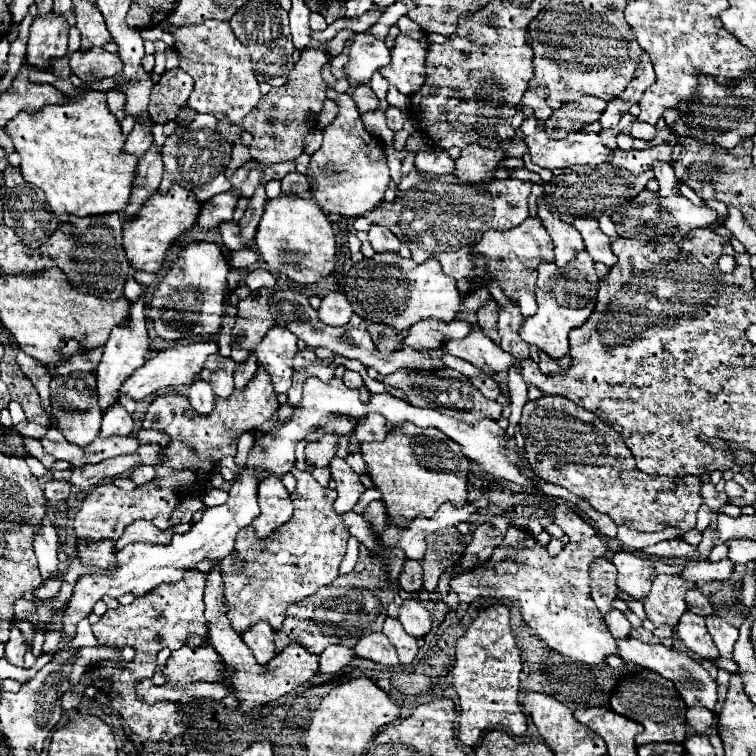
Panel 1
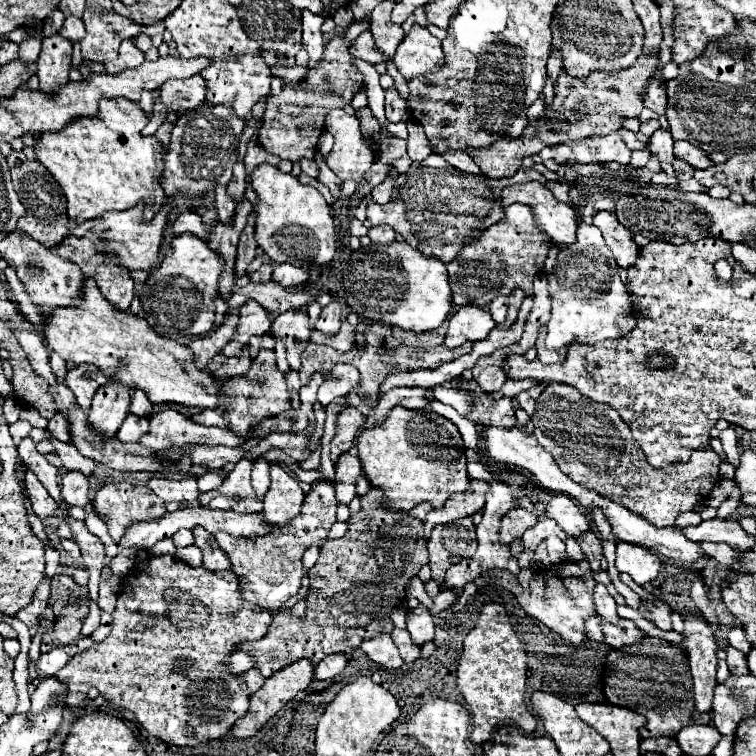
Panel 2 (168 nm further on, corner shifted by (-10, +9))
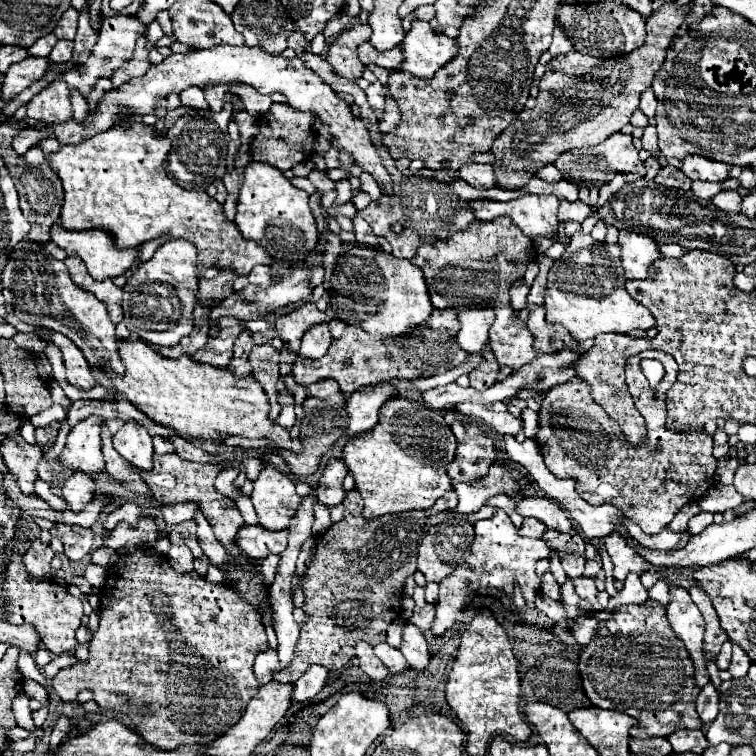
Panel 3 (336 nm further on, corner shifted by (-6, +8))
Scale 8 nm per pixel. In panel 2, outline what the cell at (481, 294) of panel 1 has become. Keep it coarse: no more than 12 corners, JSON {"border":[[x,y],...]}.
{"border":[[496,297],[488,305],[496,323],[506,319],[508,297]]}

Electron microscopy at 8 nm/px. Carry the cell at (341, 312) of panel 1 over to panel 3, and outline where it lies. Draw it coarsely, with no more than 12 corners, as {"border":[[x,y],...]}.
{"border":[[316,324],[302,338],[300,356],[318,360],[332,340],[328,324]]}

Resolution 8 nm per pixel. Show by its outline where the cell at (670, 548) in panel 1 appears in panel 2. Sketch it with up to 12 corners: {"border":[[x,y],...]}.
{"border":[[698,543],[706,555],[730,567],[738,551],[724,543]]}

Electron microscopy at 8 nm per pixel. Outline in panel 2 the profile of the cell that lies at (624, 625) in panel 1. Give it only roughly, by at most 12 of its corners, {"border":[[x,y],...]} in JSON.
{"border":[[596,585],[594,603],[598,615],[618,623],[618,603],[604,585]]}

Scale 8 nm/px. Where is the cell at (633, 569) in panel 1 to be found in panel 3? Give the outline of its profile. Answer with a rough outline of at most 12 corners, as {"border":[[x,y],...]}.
{"border":[[622,534],[602,542],[614,564],[614,580],[650,568]]}

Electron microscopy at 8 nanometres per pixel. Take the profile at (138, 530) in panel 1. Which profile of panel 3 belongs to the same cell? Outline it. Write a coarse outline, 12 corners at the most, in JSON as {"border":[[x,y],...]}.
{"border":[[186,546],[170,548],[168,560],[176,572],[194,570],[194,556]]}

